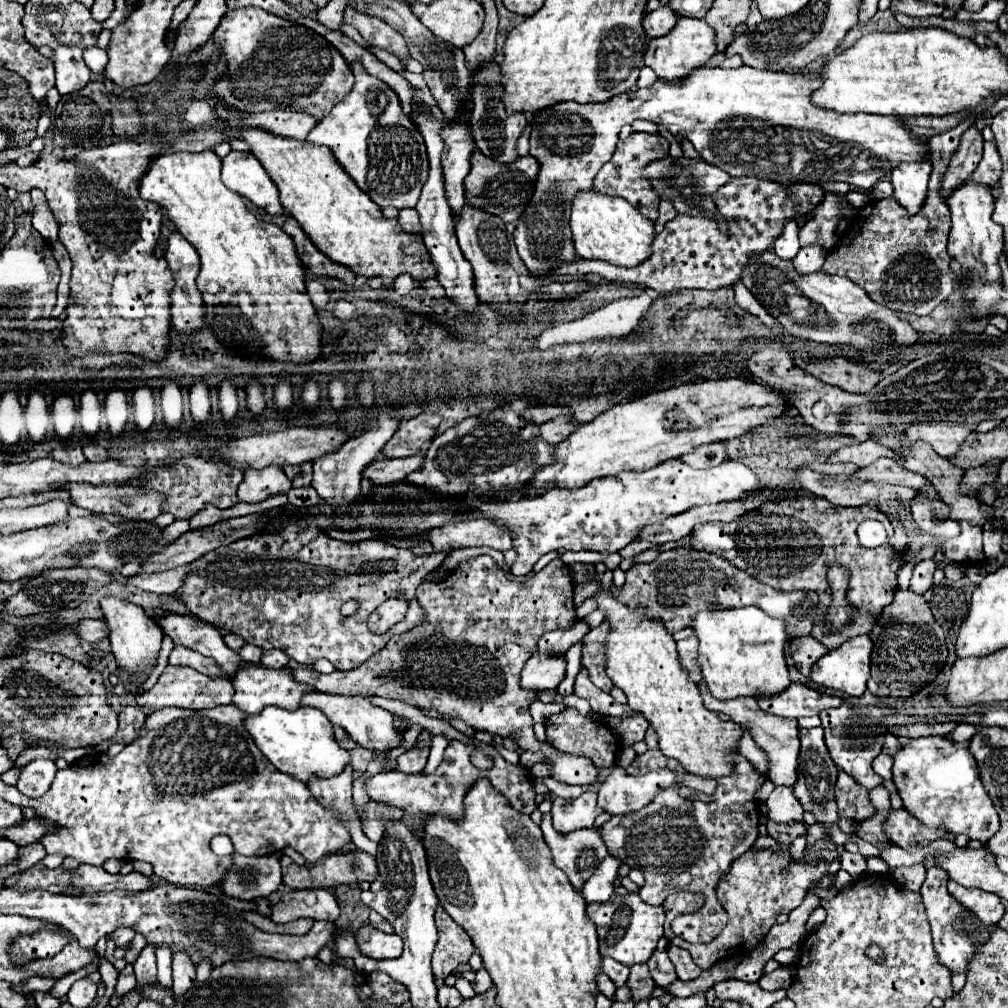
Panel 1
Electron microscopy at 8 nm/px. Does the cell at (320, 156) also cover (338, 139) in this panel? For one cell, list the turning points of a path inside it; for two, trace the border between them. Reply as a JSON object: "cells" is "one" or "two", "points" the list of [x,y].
{"cells":"two","points":[[306,140],[308,143],[326,146],[328,149],[331,149],[338,163],[354,180],[354,183],[374,203],[377,203],[382,208]]}

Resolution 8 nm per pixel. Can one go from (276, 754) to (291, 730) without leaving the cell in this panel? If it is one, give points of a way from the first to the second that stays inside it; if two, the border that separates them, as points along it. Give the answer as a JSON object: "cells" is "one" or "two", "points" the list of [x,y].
{"cells":"one","points":[[285,752],[300,732]]}

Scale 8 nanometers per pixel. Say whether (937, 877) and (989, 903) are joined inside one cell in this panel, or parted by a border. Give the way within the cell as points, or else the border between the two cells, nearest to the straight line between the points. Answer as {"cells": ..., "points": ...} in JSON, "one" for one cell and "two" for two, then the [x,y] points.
{"cells":"two","points":[[950,880],[947,884],[948,891],[962,905],[964,905],[966,909],[969,909],[979,919],[979,922],[981,922],[981,924],[992,927]]}

